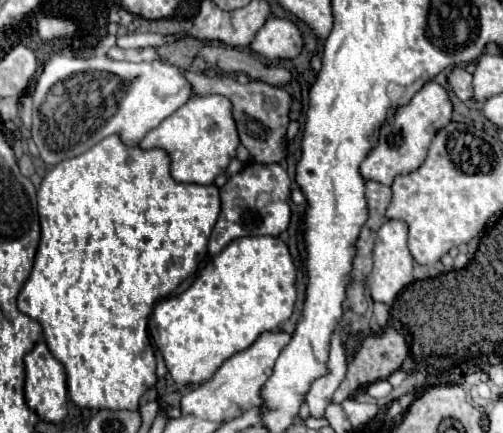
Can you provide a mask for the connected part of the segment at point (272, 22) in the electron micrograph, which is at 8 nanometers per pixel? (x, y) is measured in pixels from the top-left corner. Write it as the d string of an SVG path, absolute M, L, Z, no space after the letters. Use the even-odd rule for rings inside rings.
M268 18L250 42L250 50L268 60L290 60L302 50L302 34L286 18Z

